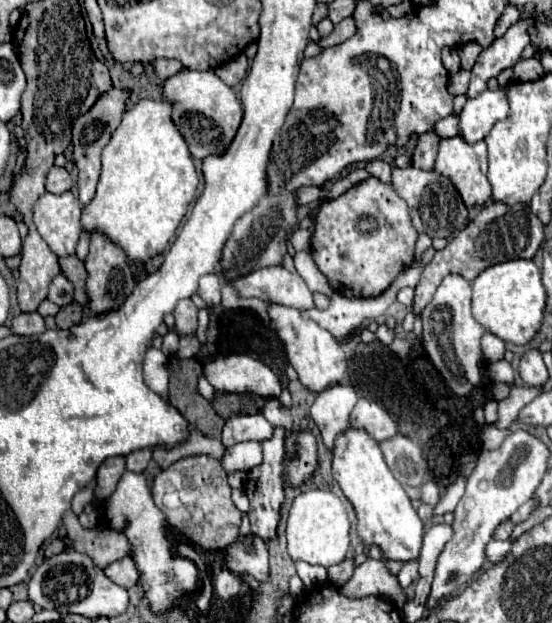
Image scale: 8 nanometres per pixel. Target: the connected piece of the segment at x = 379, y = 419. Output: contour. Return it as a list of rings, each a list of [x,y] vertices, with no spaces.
[[[359,398],[359,402],[355,404],[351,412],[351,426],[365,428],[377,442],[389,440],[399,434],[397,424],[385,412],[385,406],[367,398]]]

